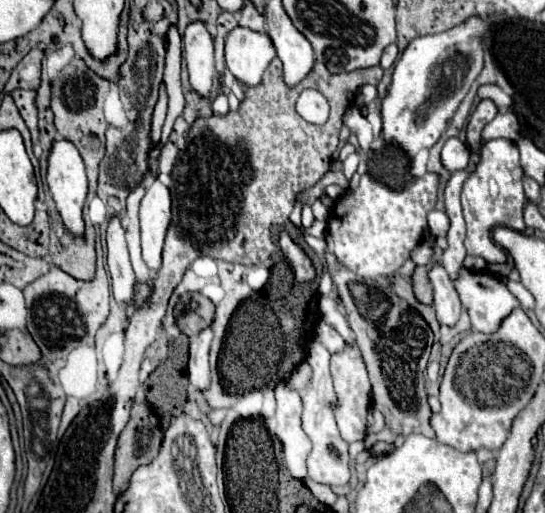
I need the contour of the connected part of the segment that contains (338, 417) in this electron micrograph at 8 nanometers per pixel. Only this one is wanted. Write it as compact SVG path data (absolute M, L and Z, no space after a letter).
M347 343L347 347L341 353L331 355L331 377L337 397L337 401L333 403L333 413L341 437L347 443L363 441L367 431L367 413L371 407L371 385L369 385L369 373L365 369L365 363L361 361L361 351L357 349L357 345Z

